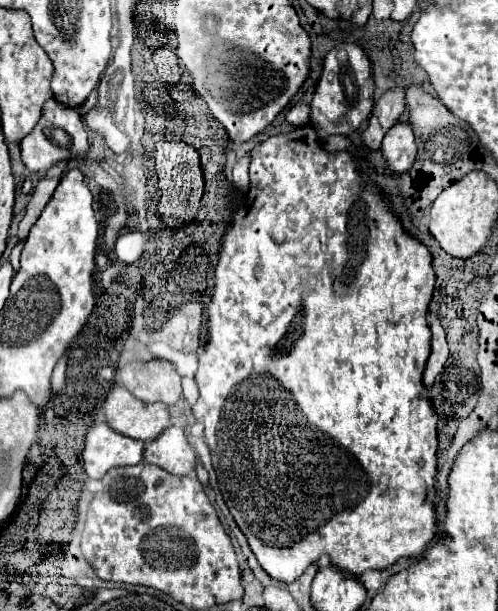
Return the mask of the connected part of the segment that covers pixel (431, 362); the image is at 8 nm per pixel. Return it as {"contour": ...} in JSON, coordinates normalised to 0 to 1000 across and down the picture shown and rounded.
{"contour":[[[861,519],[861,535],[869,542],[869,555],[865,555],[865,581],[857,588],[853,607],[849,607],[849,630],[857,637],[865,637],[865,627],[873,620],[873,614],[882,614],[902,588],[902,565],[898,565],[898,552],[894,552],[894,538],[886,535],[878,519]]]}

